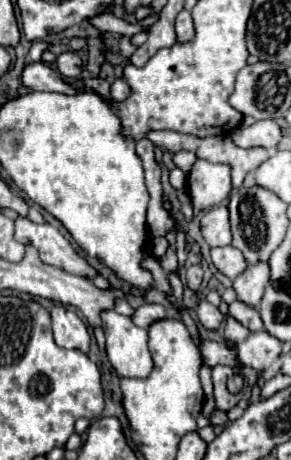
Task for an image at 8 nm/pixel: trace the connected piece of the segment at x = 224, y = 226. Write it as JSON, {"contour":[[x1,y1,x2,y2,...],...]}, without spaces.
{"contour":[[220,204,220,206,210,208,200,220,200,230,208,246,228,246,232,242,228,206]]}

